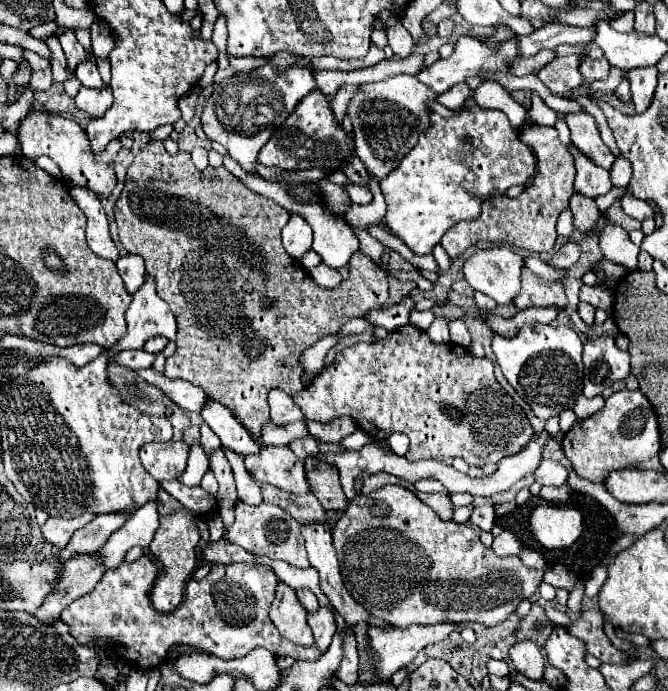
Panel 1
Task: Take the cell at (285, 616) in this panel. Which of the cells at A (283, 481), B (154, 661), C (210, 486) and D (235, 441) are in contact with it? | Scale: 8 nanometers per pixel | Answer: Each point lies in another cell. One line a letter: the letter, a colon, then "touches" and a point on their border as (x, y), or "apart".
A: apart
B: touches (277, 628)
C: apart
D: apart

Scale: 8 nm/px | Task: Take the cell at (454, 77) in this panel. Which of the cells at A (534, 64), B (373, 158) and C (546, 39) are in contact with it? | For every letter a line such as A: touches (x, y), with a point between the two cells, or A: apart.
A: touches (514, 64)
B: touches (426, 85)
C: touches (518, 46)

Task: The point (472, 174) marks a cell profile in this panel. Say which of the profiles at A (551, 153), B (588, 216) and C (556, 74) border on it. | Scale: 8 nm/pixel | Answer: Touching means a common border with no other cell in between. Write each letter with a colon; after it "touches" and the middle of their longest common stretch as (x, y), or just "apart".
A: touches (471, 220)
B: apart
C: apart

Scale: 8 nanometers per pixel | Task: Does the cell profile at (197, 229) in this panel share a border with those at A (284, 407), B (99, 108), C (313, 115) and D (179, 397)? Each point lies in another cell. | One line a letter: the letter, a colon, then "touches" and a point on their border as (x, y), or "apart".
A: touches (267, 400)
B: apart
C: apart
D: touches (187, 381)

